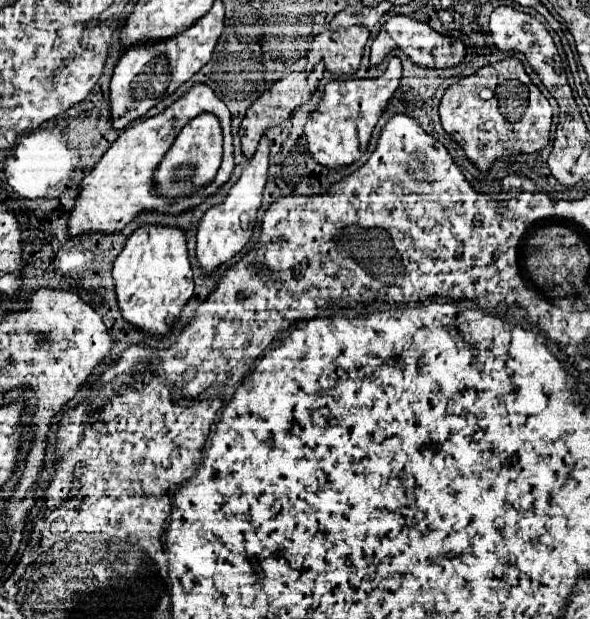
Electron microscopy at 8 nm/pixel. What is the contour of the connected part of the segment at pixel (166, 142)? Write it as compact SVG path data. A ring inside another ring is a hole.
M195 85L189 93L185 93L179 101L175 101L169 109L165 109L161 115L141 119L133 127L125 129L115 143L105 151L105 155L99 159L99 163L93 167L93 171L79 183L79 195L75 201L75 207L69 215L69 237L79 237L85 233L119 233L123 231L123 225L131 223L141 211L159 211L159 213L171 213L177 209L171 209L169 203L157 195L153 187L153 171L157 169L157 163L163 159L163 155L173 145L173 139L179 135L179 131L197 115L201 113L213 113L221 121L223 137L225 137L225 149L223 149L223 163L217 171L217 177L213 183L201 189L203 197L211 197L219 191L221 185L225 185L233 171L233 139L231 139L231 113L225 107L225 103L207 87L207 85Z

